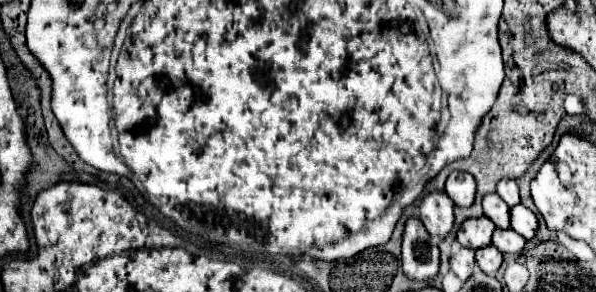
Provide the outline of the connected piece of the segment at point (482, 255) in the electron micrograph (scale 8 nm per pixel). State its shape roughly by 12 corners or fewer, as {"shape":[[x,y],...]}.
{"shape":[[493,245],[475,251],[479,267],[495,273],[503,261]]}

